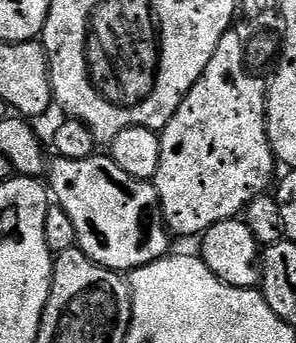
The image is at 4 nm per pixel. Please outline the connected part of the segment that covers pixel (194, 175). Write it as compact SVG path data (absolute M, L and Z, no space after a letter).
M240 24L225 31L207 70L203 70L201 81L186 94L179 110L175 110L171 122L160 133L161 161L155 183L166 225L170 233L176 235L178 232L181 236L197 238L211 226L234 219L244 213L250 200L266 195L274 183L275 157L269 144L265 111L268 110L271 69L279 56L279 40L269 32L256 32L251 25Z

